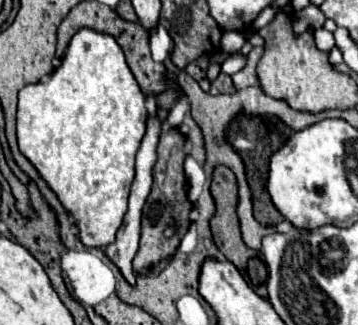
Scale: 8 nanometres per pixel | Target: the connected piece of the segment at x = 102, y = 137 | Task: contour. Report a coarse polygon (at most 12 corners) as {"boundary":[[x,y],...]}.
{"boundary":[[83,28],[19,90],[19,150],[105,248],[127,212],[145,94]]}

